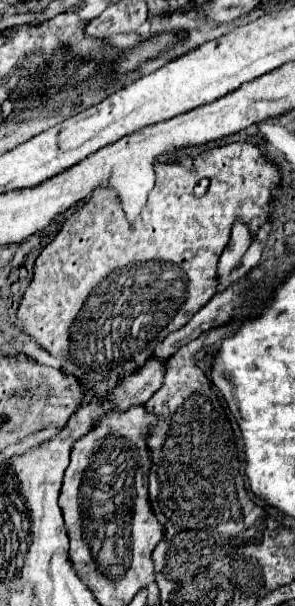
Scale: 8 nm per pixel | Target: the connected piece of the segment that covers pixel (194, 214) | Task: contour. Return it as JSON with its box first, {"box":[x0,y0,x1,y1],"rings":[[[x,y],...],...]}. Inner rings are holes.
{"box":[16,142,278,406],"rings":[[[230,142],[210,148],[188,166],[158,162],[154,164],[154,172],[156,184],[136,226],[122,216],[118,196],[114,196],[110,188],[96,188],[92,198],[62,224],[58,236],[40,252],[34,280],[18,308],[16,328],[36,338],[40,348],[58,358],[62,372],[78,376],[78,380],[86,384],[82,406],[92,400],[108,400],[114,388],[146,364],[150,352],[164,340],[164,334],[182,328],[190,316],[216,294],[216,266],[228,244],[234,220],[246,220],[252,234],[256,234],[256,230],[268,222],[272,188],[278,186],[278,170],[248,142]],[[200,178],[210,178],[210,188],[202,198],[194,198],[192,188]]]}

